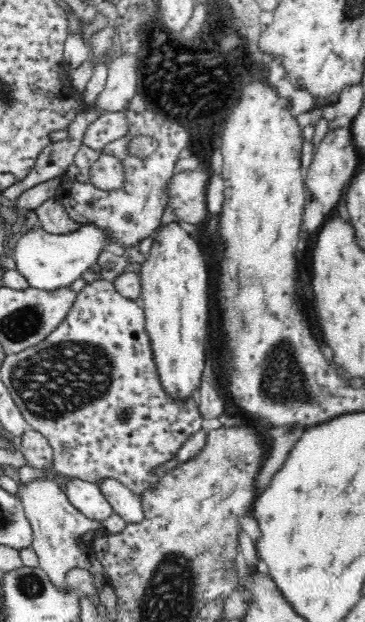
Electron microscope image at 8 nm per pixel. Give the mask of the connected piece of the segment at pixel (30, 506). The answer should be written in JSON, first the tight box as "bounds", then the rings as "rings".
{"bounds":[17,477,106,590],"rings":[[[51,477],[38,478],[30,484],[22,485],[17,480],[18,497],[21,498],[24,506],[24,513],[32,526],[32,548],[35,550],[39,567],[45,574],[48,574],[49,580],[59,589],[67,590],[65,583],[65,574],[71,568],[86,568],[89,572],[96,574],[101,585],[106,582],[106,574],[102,569],[101,563],[94,557],[89,556],[86,547],[83,549],[77,545],[76,538],[82,536],[90,530],[99,531],[100,522],[95,519],[89,519],[82,512],[75,508],[61,490],[57,482],[51,480]]]}

